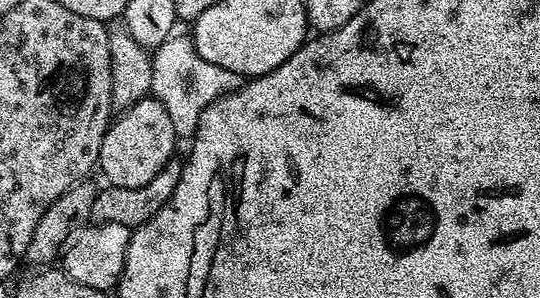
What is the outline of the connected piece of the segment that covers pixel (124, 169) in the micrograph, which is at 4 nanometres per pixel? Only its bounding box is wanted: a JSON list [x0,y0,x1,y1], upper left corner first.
[98,97,177,189]

